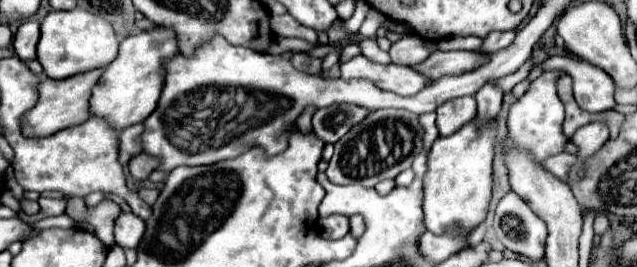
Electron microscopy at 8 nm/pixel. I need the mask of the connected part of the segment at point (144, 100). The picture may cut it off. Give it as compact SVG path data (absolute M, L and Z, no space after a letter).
M150 29L138 35L130 35L120 43L120 51L116 59L106 67L102 77L92 89L90 97L90 113L92 117L106 119L112 129L126 129L130 125L142 123L158 103L162 91L162 59L178 53L174 45L174 33L166 29Z

